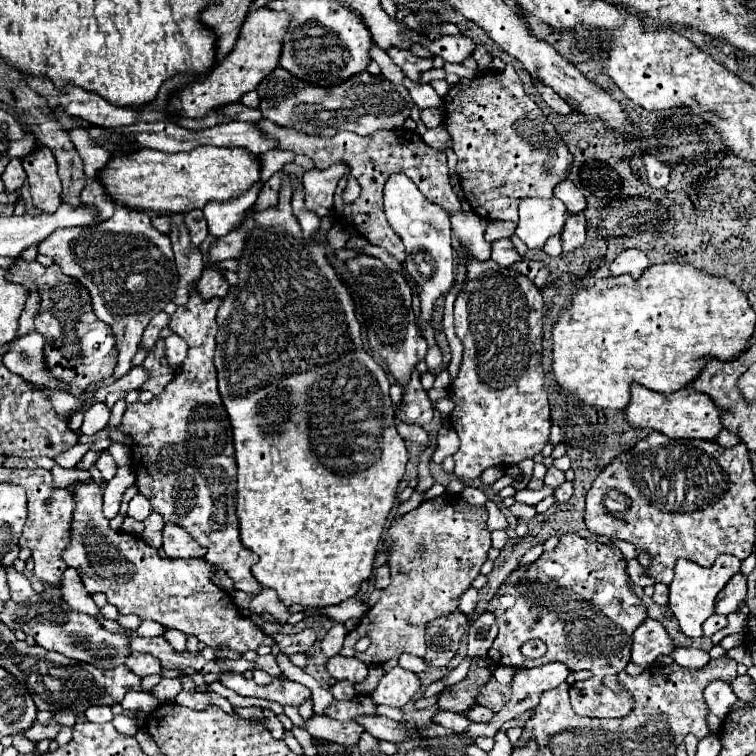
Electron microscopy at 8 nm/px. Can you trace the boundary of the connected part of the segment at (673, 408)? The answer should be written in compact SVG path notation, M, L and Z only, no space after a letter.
M633 383L631 385L631 403L625 409L627 421L633 421L633 425L641 429L653 429L661 431L663 435L671 439L705 439L715 441L719 431L725 429L721 423L721 415L725 413L721 407L713 403L713 399L705 393L699 393L691 387L685 387L675 393L657 393L643 385Z

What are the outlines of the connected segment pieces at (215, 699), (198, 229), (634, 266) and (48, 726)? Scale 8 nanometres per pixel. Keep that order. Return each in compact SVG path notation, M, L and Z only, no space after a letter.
M181 691L177 697L175 697L175 703L183 705L183 707L189 707L189 709L197 709L197 711L203 711L211 705L217 705L221 707L225 713L233 713L233 707L231 703L217 695L217 693L199 693L199 691Z
M193 209L189 213L183 213L183 221L185 221L185 227L189 229L191 245L199 247L203 243L203 239L207 237L207 223L205 223L203 211L201 209Z
M627 249L623 253L619 253L615 257L615 261L611 263L611 275L623 275L629 273L631 277L641 277L643 271L649 267L647 255L643 251L637 249Z
M49 721L49 723L33 723L25 733L21 733L23 737L27 737L29 741L33 741L33 743L37 743L37 741L41 741L41 739L55 739L55 735L59 733L59 729L61 729L61 725L57 725L57 721Z

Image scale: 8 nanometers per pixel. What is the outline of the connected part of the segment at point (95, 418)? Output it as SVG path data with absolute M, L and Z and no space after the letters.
M93 405L85 411L85 419L83 419L83 425L81 425L81 433L83 435L95 435L99 429L103 429L109 421L109 409L107 405Z

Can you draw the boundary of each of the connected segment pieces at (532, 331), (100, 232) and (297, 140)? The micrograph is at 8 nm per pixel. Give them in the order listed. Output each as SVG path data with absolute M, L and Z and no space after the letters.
M469 255L467 279L465 279L465 283L463 283L459 295L457 295L457 301L455 301L455 333L463 341L465 351L463 351L461 371L459 371L457 379L453 381L453 385L449 387L449 397L455 403L455 409L451 411L449 421L451 421L453 429L457 431L457 435L461 439L461 449L453 455L455 475L463 481L469 481L469 479L477 479L487 467L493 467L493 465L509 467L509 465L521 463L527 457L535 457L537 453L541 453L541 449L545 447L545 443L549 439L549 427L551 427L551 423L549 423L549 401L547 401L547 391L543 387L545 373L543 373L543 367L541 367L541 355L543 355L543 347L541 347L541 339L543 339L543 297L541 297L541 291L535 287L535 283L529 277L525 277L525 275L513 271L513 269L499 267L493 259L479 261L473 255Z
M117 207L109 221L91 227L53 231L41 241L39 253L53 257L65 275L87 287L93 311L113 329L117 339L119 361L113 375L127 375L147 323L173 299L177 289L171 239L153 229L147 213Z
M279 125L271 127L271 131L277 133L277 137L281 137L281 149L289 147L297 155L303 153L303 155L311 157L317 169L327 169L337 161L345 161L349 165L351 177L355 177L357 183L361 185L361 195L353 203L345 203L343 191L345 191L347 177L343 177L339 181L339 187L335 193L335 211L339 213L341 219L355 225L355 229L371 245L385 247L399 261L405 261L405 247L403 247L401 237L391 229L387 217L383 215L383 199L381 199L381 189L385 187L385 181L389 179L389 175L403 173L419 187L419 191L431 203L439 203L447 213L461 211L461 201L449 183L445 151L437 151L437 149L431 149L429 145L425 145L417 131L409 131L403 127L391 129L391 131L381 129L381 131L375 131L365 137L353 135L353 133L337 133L333 137L315 137L315 135L307 135L303 131L287 129L287 127L279 127Z

